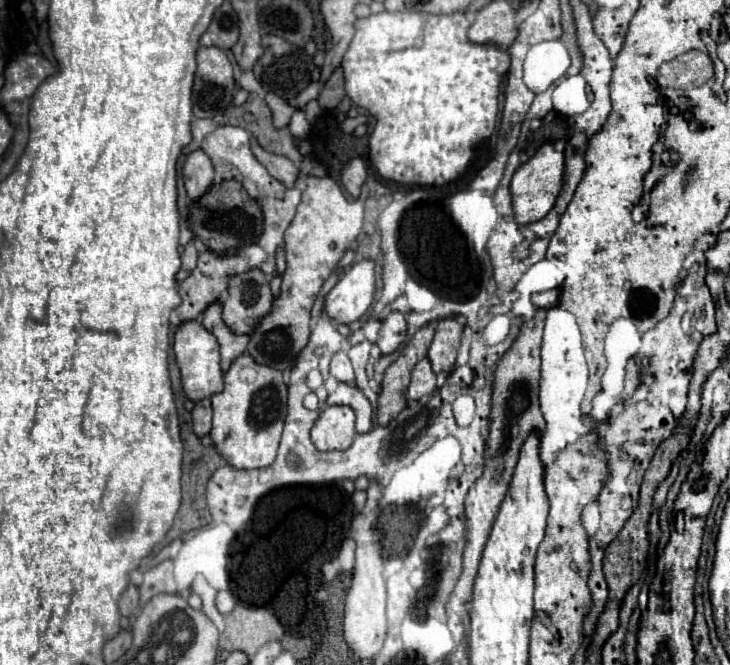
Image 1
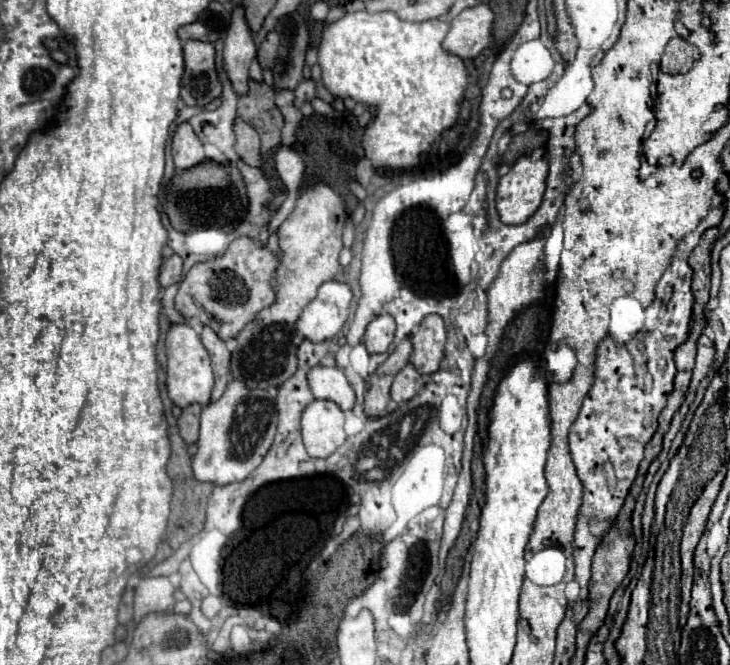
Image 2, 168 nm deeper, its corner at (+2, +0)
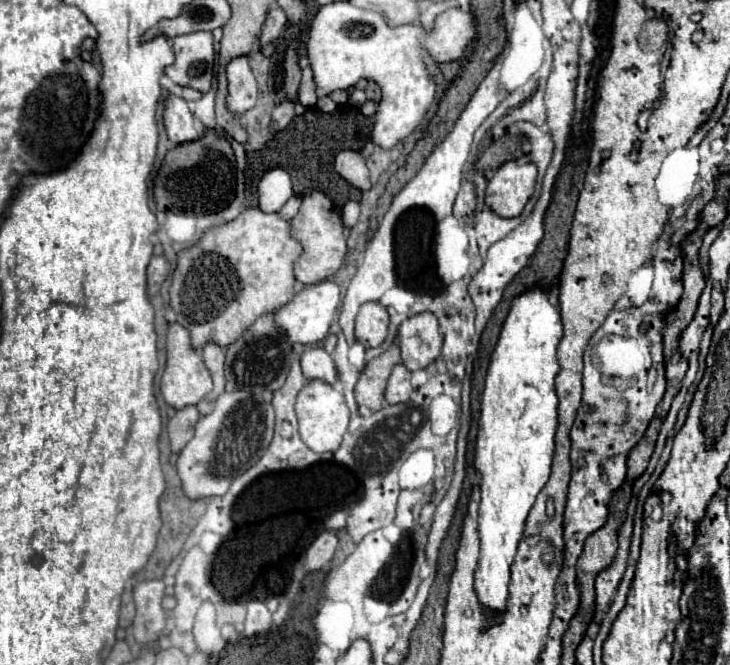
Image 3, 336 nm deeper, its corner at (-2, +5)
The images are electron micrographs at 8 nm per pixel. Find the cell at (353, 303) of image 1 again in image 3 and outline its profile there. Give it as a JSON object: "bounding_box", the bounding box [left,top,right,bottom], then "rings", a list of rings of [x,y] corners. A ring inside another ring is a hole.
{"bounding_box":[275,281,339,345],"rings":[[[323,281],[317,285],[307,285],[301,289],[289,305],[279,309],[275,313],[275,325],[285,333],[287,343],[303,343],[303,345],[313,345],[317,341],[323,341],[329,333],[329,325],[335,317],[335,311],[339,307],[339,287],[333,281]]]}

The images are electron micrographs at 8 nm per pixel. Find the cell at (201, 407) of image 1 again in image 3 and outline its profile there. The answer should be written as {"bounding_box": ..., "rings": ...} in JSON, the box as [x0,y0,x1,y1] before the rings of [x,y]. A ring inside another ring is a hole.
{"bounding_box":[167,407,199,453],"rings":[[[183,407],[175,413],[175,417],[167,423],[167,433],[171,441],[171,453],[179,453],[187,441],[193,437],[195,423],[199,419],[199,411],[195,407]]]}

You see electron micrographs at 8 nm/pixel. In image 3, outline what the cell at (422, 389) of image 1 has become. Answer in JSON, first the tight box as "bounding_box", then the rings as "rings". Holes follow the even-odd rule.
{"bounding_box":[385,363,413,405],"rings":[[[401,363],[393,367],[393,371],[389,375],[389,381],[387,381],[387,389],[385,389],[387,403],[395,405],[395,403],[409,401],[409,397],[413,393],[413,387],[409,383],[409,377],[411,377],[411,373]]]}

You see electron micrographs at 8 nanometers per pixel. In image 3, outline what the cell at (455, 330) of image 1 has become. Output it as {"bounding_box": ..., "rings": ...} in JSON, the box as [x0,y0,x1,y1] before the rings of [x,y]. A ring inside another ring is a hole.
{"bounding_box":[397,313,443,371],"rings":[[[419,313],[405,319],[399,325],[397,345],[401,349],[401,361],[409,371],[419,371],[431,365],[441,351],[443,337],[433,313]]]}

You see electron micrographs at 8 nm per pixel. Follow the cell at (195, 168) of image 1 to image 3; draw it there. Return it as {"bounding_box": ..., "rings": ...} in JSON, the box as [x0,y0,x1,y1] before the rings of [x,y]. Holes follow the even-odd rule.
{"bounding_box":[163,93,201,145],"rings":[[[169,93],[167,99],[165,99],[163,125],[165,125],[167,137],[175,145],[201,137],[201,133],[193,127],[193,115],[191,115],[191,111],[187,107],[187,101],[183,97],[173,95],[173,93]]]}

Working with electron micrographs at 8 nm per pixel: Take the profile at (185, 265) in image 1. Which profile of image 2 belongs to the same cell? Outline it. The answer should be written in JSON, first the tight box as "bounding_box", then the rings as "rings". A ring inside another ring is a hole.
{"bounding_box":[159,254,183,288],"rings":[[[173,254],[171,258],[167,258],[161,266],[161,274],[159,274],[159,282],[163,288],[175,284],[181,280],[181,274],[183,274],[183,258]]]}

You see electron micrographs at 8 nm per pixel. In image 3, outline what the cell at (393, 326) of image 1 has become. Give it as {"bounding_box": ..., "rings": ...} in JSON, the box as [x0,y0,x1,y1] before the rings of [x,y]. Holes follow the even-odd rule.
{"bounding_box":[355,301,389,347],"rings":[[[371,301],[363,303],[355,319],[355,339],[365,347],[377,347],[385,341],[389,313],[383,305]]]}

